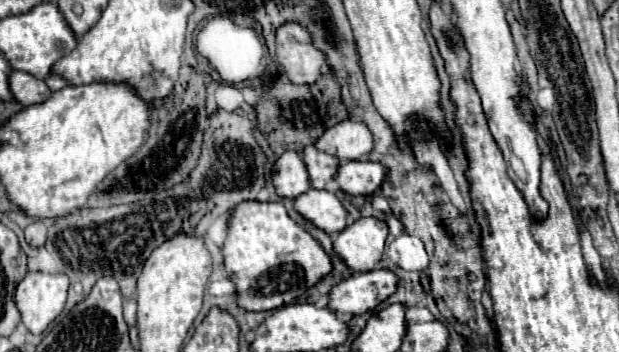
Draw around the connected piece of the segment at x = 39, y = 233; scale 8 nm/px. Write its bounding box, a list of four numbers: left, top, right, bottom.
[24,221,46,247]

